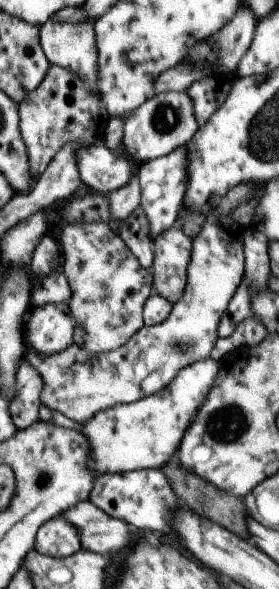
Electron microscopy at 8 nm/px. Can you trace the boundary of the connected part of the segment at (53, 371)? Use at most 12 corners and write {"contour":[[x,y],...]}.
{"contour":[[234,186],[191,239],[182,297],[161,324],[90,355],[22,359],[39,403],[84,425],[208,358],[243,276]]}

